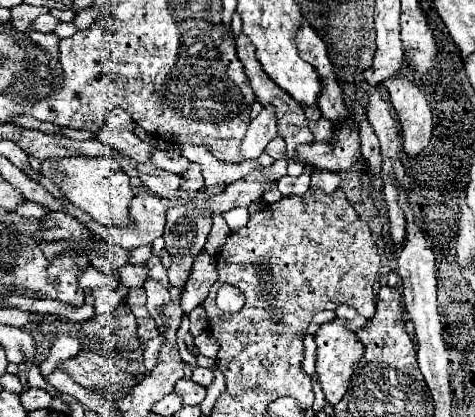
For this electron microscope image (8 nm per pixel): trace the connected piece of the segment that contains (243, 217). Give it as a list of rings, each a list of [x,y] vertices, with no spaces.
[[[232,209],[223,217],[231,231],[235,231],[247,224],[250,214],[247,209]]]

